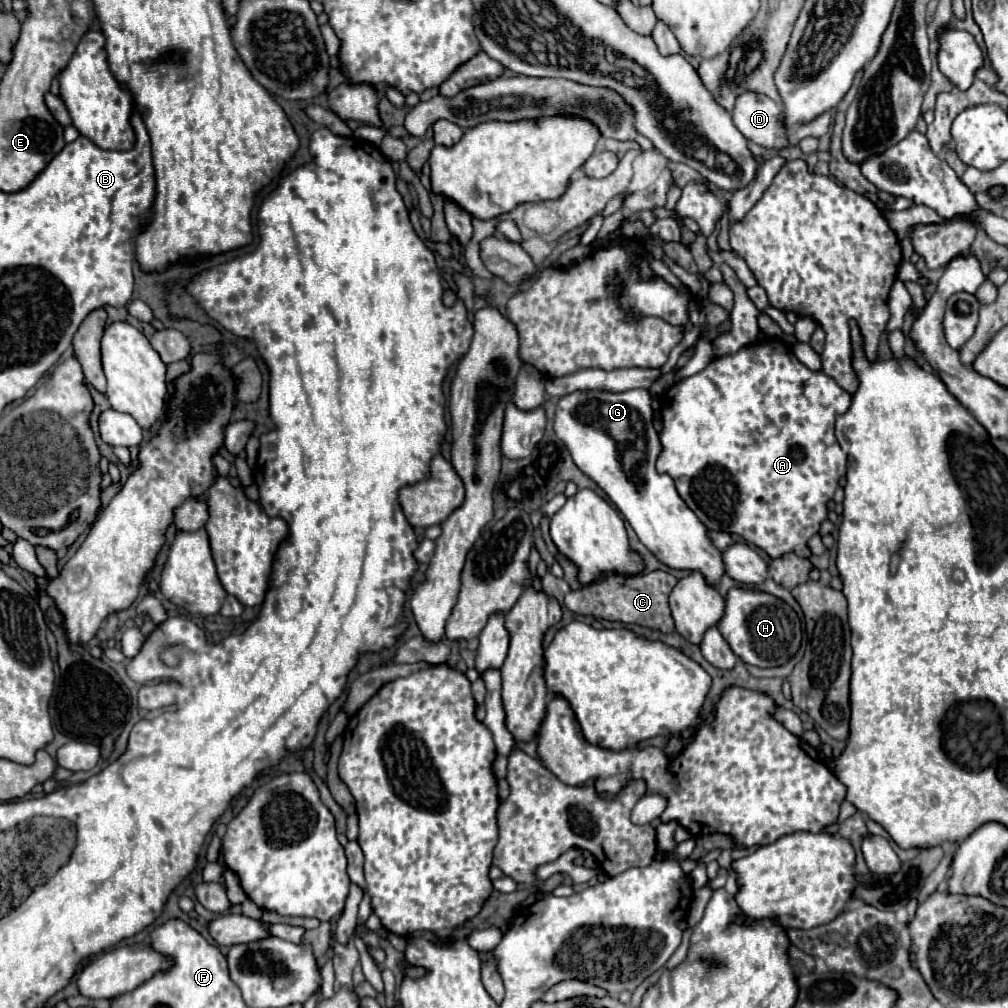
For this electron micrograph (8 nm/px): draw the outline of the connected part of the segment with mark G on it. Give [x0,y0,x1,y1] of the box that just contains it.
[554,390,726,586]

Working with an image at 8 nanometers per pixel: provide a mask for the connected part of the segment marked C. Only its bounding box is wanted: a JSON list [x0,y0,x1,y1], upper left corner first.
[564,572,678,634]

